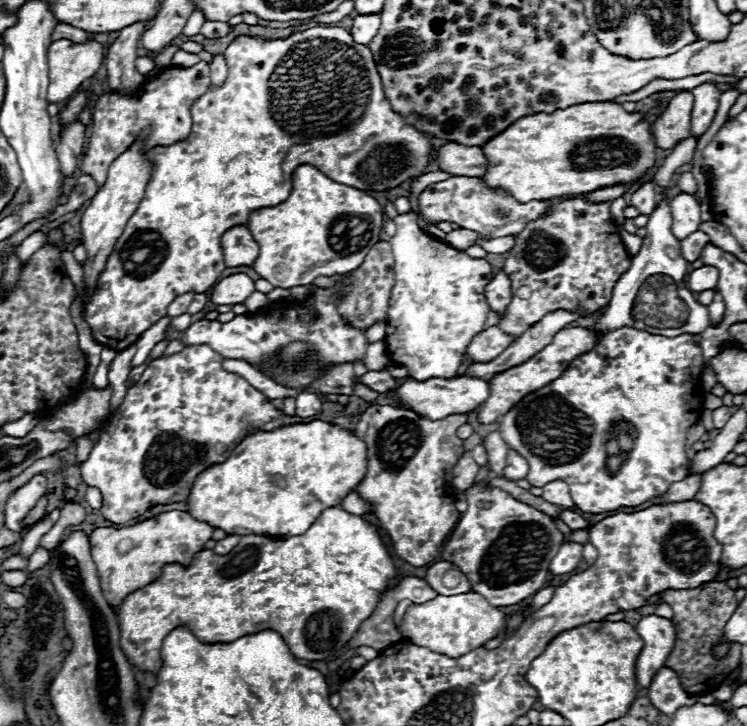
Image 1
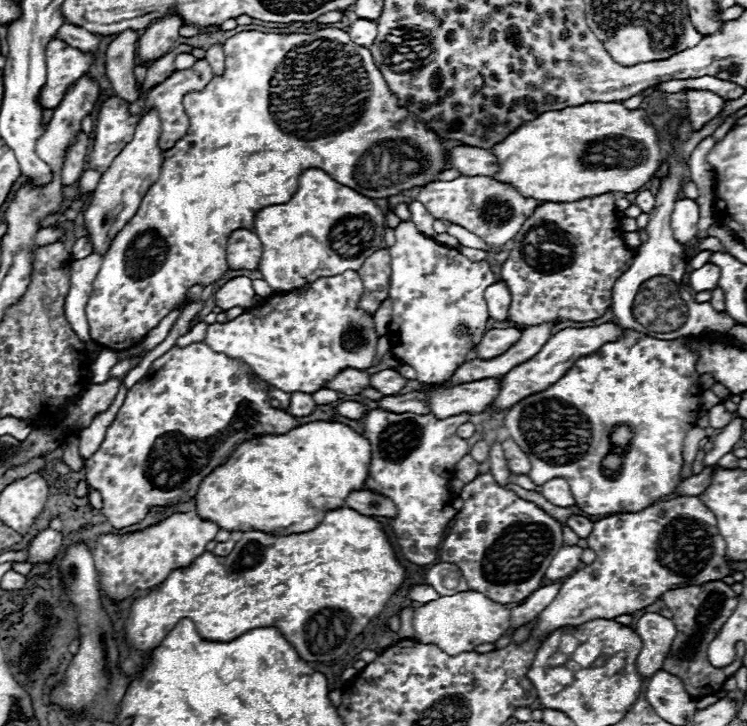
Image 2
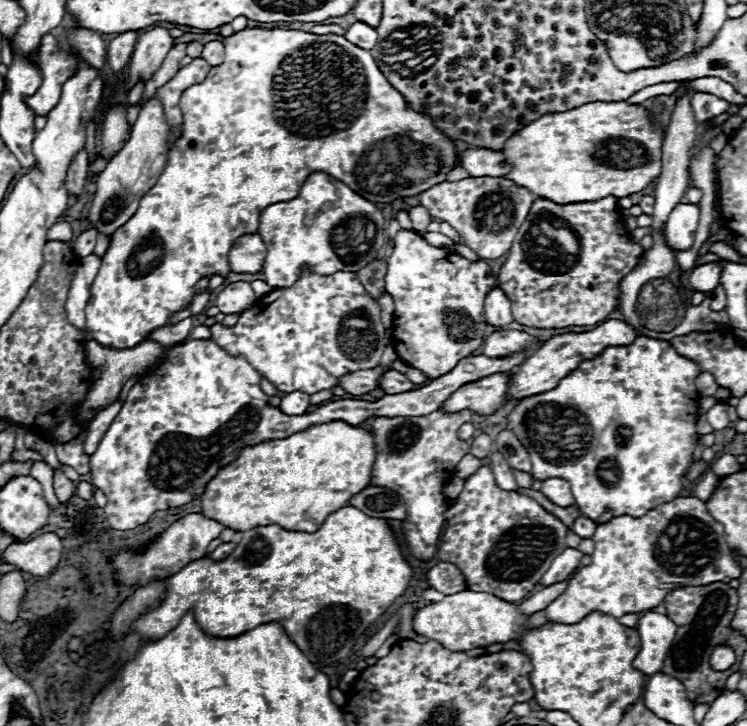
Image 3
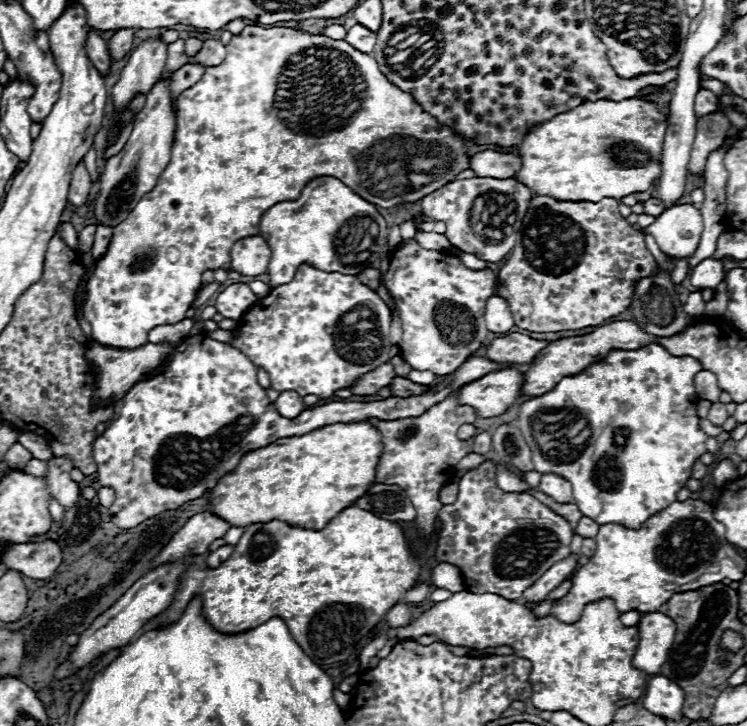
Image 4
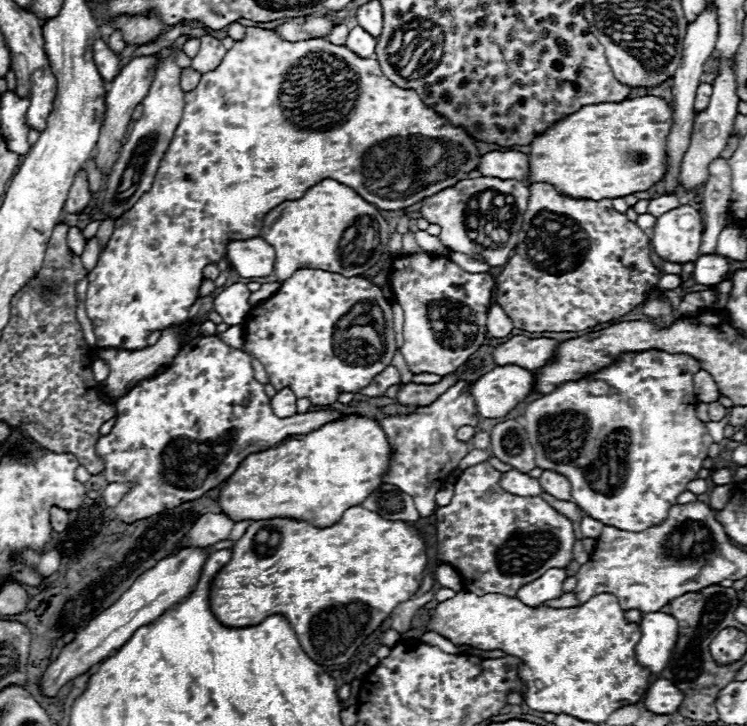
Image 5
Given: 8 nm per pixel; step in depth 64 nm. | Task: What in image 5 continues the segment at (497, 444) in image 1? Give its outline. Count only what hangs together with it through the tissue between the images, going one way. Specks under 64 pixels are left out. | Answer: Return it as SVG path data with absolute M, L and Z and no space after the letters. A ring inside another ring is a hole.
M502 474L500 478L500 486L516 496L540 496L542 494L542 486L538 484L538 478L530 478L528 474Z

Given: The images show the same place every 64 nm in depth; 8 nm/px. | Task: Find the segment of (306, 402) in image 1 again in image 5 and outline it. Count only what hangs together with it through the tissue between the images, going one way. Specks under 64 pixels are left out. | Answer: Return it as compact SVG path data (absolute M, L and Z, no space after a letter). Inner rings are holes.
M284 388L274 394L274 398L270 400L270 406L274 408L274 414L278 418L288 418L296 414L296 400L298 398L294 396L294 392L290 392L290 388Z

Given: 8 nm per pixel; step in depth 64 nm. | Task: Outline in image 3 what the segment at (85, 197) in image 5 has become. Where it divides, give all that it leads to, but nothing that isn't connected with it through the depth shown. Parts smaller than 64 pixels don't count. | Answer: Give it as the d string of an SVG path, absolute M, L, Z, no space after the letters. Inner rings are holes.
M82 150L70 164L66 174L66 188L70 196L80 196L84 192L84 186L88 182L88 154Z

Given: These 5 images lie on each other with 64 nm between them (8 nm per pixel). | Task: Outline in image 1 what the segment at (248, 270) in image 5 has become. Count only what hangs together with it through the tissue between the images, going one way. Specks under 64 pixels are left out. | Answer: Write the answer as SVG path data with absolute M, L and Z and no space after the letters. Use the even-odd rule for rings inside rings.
M246 226L230 228L222 236L222 248L224 248L224 262L228 268L236 266L252 266L258 258L258 242L250 236L250 230Z

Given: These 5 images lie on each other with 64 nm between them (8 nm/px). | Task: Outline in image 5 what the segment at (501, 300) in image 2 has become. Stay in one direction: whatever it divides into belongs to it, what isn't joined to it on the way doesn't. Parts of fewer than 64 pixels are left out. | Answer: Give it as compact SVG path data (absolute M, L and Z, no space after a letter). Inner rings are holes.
M492 304L490 310L488 310L486 328L488 328L488 334L492 338L506 338L506 336L510 336L514 326L512 326L512 320L506 316L506 312L502 308L498 304Z

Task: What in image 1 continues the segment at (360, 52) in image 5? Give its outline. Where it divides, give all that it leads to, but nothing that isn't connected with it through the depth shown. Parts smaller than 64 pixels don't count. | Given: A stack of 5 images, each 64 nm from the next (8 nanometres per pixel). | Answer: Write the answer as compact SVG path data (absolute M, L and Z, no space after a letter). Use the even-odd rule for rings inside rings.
M370 14L370 16L356 16L350 34L358 44L370 44L370 40L378 34L380 28L380 14Z

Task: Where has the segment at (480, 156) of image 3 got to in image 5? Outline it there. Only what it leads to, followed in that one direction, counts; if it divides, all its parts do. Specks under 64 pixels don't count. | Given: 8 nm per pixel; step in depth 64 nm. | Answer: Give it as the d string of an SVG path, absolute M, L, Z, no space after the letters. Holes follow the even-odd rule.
M518 150L488 152L488 154L482 156L482 162L480 162L478 170L482 172L482 176L530 182L528 156L524 152L518 152Z

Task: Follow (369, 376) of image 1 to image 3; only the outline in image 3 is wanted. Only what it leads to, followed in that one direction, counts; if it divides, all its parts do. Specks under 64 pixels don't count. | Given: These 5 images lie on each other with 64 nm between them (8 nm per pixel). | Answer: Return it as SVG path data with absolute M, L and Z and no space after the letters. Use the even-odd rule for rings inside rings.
M390 370L390 372L384 376L384 380L380 382L380 388L384 388L386 394L402 394L402 392L414 390L416 386L414 386L404 374L400 374L400 372L396 372L396 370Z

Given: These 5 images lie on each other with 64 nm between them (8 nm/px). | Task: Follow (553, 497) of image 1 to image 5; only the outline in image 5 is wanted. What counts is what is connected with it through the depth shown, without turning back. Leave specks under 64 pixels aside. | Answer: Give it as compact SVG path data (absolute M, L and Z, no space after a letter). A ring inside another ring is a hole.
M544 472L540 476L540 486L544 488L546 494L550 494L558 500L572 500L570 482L566 480L566 476L562 476L558 472Z

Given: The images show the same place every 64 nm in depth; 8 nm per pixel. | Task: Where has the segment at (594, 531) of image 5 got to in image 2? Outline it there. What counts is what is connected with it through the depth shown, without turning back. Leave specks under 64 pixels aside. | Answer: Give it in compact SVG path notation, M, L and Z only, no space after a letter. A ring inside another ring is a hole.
M572 516L572 518L568 518L566 526L570 526L580 538L588 538L590 532L592 532L592 528L594 528L594 522L588 520L588 518L584 518L584 516Z

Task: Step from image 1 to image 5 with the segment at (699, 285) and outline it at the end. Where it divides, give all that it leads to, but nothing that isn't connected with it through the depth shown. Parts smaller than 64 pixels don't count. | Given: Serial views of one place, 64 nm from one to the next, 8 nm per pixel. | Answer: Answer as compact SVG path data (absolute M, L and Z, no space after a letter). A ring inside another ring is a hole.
M702 254L694 264L694 280L704 286L716 286L722 280L726 280L726 274L730 272L730 264L720 254Z

